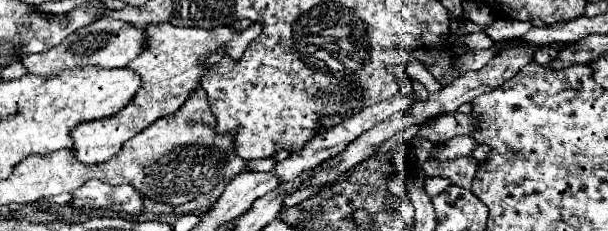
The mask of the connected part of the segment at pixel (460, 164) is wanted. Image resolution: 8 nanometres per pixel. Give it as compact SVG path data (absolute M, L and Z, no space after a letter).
M459 156L449 162L439 162L435 158L429 158L423 164L425 176L441 176L451 180L451 184L467 188L467 190L471 190L475 170L477 170L477 160L473 156Z

